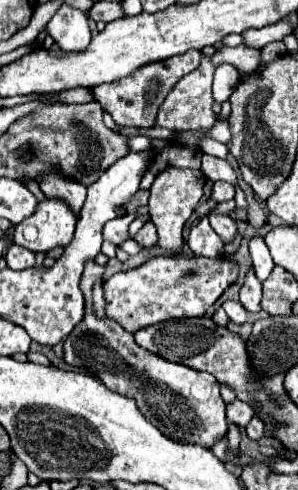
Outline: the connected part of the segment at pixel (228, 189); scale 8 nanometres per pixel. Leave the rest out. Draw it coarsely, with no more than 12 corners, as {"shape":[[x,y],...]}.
{"shape":[[213,182],[211,200],[233,200],[235,190],[227,182]]}

